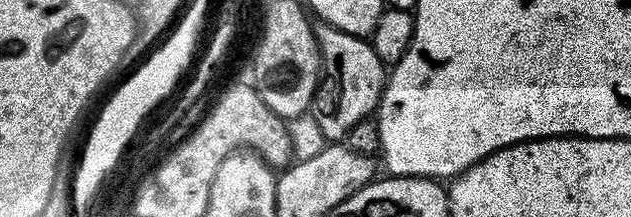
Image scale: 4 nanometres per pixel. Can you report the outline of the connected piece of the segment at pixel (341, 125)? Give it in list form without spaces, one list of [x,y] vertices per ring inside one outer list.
[[[323,23],[317,24],[315,31],[316,41],[320,44],[321,71],[320,85],[316,88],[310,112],[314,119],[318,119],[325,142],[340,143],[359,121],[367,117],[369,120],[380,106],[386,66],[378,59],[371,40],[343,33],[333,25]]]

